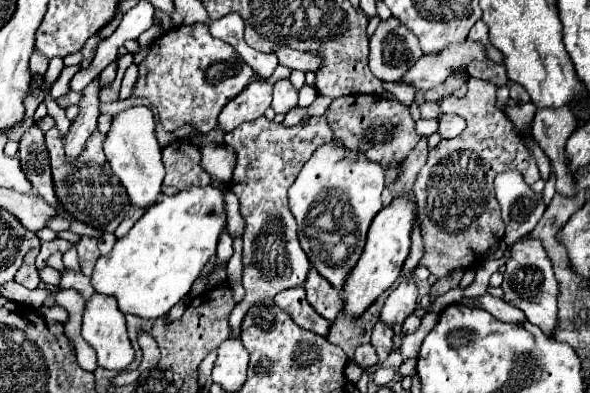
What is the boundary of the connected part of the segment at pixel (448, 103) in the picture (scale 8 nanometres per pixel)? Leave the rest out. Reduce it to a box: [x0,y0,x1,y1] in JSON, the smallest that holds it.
[413,77,541,279]

